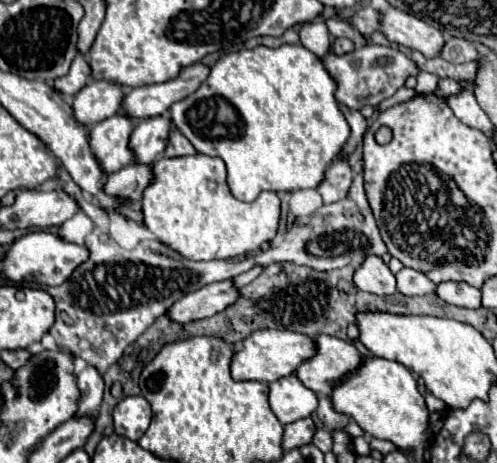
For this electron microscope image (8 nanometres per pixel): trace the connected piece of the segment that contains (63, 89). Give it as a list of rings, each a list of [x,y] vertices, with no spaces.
[[[76,55],[70,71],[64,77],[54,79],[54,89],[60,95],[74,95],[76,91],[80,91],[80,87],[84,87],[88,77],[90,77],[88,75],[88,63],[86,63],[84,55]]]

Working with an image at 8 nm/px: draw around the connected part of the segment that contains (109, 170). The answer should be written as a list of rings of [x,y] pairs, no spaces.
[[[114,115],[90,129],[90,149],[100,163],[104,175],[112,175],[132,163],[132,151],[128,151],[128,135],[134,121],[124,115]]]

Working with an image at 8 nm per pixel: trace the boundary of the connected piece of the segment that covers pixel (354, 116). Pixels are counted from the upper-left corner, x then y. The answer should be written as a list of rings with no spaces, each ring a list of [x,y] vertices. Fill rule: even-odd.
[[[340,105],[340,111],[344,113],[344,117],[346,117],[350,129],[352,129],[352,133],[350,133],[350,137],[348,137],[348,141],[346,141],[344,149],[342,149],[342,153],[338,155],[338,159],[344,159],[344,157],[348,157],[348,155],[360,145],[362,135],[364,135],[364,131],[366,131],[366,119],[362,117],[360,111],[354,111],[354,109],[344,107],[344,105]]]

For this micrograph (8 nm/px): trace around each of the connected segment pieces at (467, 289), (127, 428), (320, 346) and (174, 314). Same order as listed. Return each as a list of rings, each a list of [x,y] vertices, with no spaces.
[[[442,281],[436,285],[436,295],[456,307],[464,309],[478,309],[480,307],[480,291],[468,283],[456,281]]]
[[[128,395],[114,407],[112,419],[116,435],[126,437],[130,441],[138,441],[152,419],[150,403],[142,395]]]
[[[316,335],[314,345],[316,353],[296,369],[296,377],[314,393],[328,395],[342,377],[356,371],[362,355],[348,341],[330,335]]]
[[[232,281],[212,283],[208,287],[202,287],[198,291],[184,295],[174,305],[170,305],[168,317],[176,323],[206,319],[224,311],[228,305],[232,305],[236,301],[236,295],[238,295],[238,289],[232,285]]]

